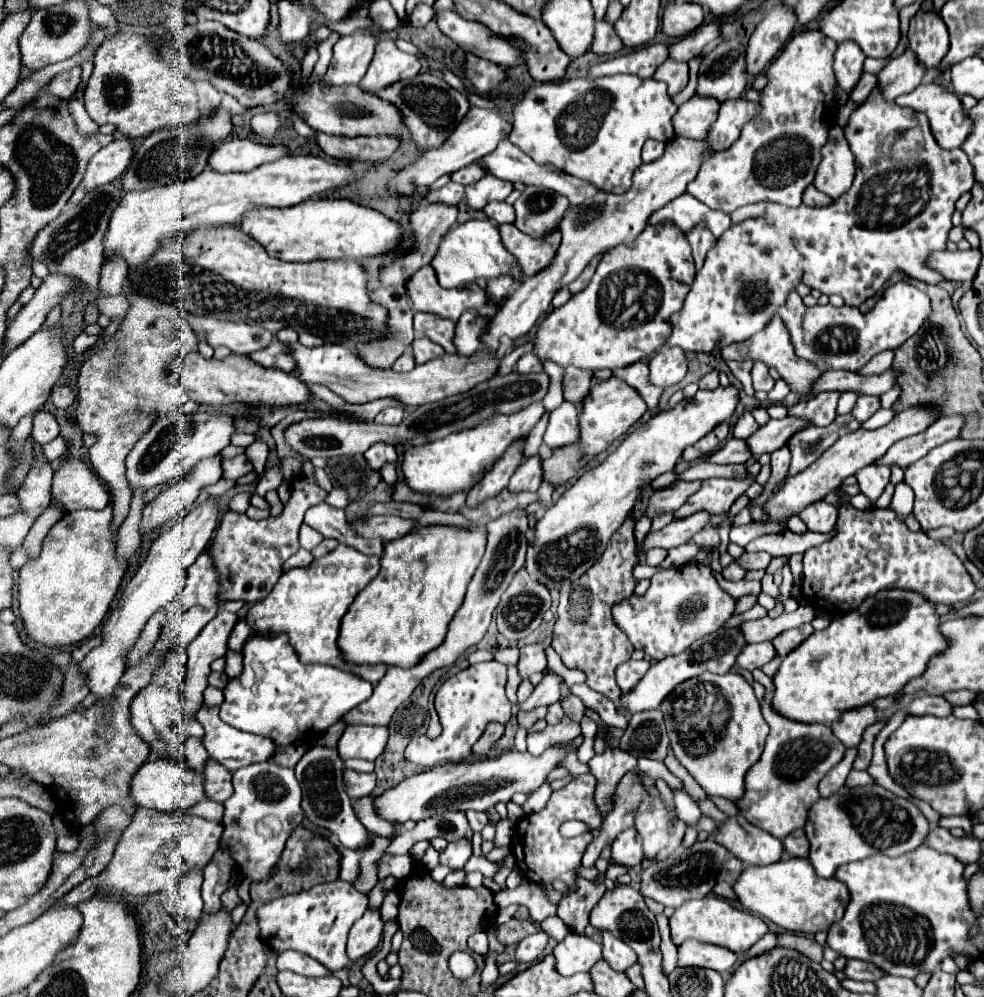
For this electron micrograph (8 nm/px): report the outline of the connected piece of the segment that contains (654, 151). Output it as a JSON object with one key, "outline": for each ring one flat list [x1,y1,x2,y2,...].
{"outline":[[647,139,647,143,643,145,643,151,641,151,641,159,643,159,643,163,651,163,651,161,659,159,659,157,663,155,663,149,665,149,665,143,663,143,663,141]]}

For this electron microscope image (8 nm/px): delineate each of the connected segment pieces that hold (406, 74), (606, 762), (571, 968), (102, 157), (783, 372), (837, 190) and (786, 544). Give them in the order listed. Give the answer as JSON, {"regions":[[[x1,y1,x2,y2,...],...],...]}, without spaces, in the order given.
{"regions":[[[381,39,375,45,375,55,359,87,367,93,377,93,383,87,389,87,391,83,397,83,401,79,413,79,419,69,421,63,415,55,399,51,393,39]],[[617,739,605,749,601,757,593,757,589,763,589,773,597,779,595,787,595,807,601,817,611,813,611,807,615,805,613,797,619,785,619,779,627,771,633,771,637,767,637,759,631,757,629,753,621,751,617,745]],[[571,931,561,943,557,943,553,955,557,959,557,971,567,977,589,971,601,959,601,943]],[[127,137,109,143,89,161,81,187,85,187,85,191,91,191,99,185,113,183,125,173,131,157,133,157,133,145]],[[779,315,771,317,771,323,767,323,767,327,763,327,763,331,751,335,751,339,745,339,743,343,731,343,729,347,723,347,721,355,723,355,723,359,737,359,737,361,751,359,751,361,761,361,761,363,765,363,769,367,775,367,779,371,779,375,787,381,787,385,791,387,791,391,801,393,801,395,809,393,811,385,821,375,821,371,815,365,811,365,809,361,799,359,795,355,791,339,789,339,789,331,783,325,783,321,779,319]],[[833,125,829,131,829,139,823,147,823,159,819,163,819,171,815,173,813,185,831,199,837,199,851,187,853,177,855,177,853,153,843,135,843,129,839,125]],[[785,529,783,533,759,535,749,545,745,545,745,551,767,551,773,557,783,557,783,555,793,555,793,553,805,553,807,547,821,545,821,541,827,541,827,537,831,537,831,535,833,535,833,531,821,534,808,530,802,535]]]}

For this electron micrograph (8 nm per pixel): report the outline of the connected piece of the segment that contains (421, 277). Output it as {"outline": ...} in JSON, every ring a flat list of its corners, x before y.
{"outline":[[431,265,419,269,407,283,409,299,413,301,415,311,433,313,445,319,457,321,465,311,475,311,479,315,493,317,499,309,489,305,487,293,473,285,463,289,443,289,435,279,435,269]]}

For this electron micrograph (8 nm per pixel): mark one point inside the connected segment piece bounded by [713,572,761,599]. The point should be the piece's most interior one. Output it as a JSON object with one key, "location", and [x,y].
{"location":[744,587]}

